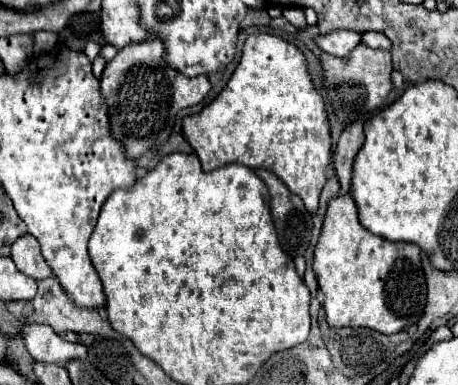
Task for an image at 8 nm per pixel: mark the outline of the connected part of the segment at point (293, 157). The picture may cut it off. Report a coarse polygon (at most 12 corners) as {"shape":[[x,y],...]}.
{"shape":[[249,35],[183,135],[317,211],[331,125],[305,55]]}

